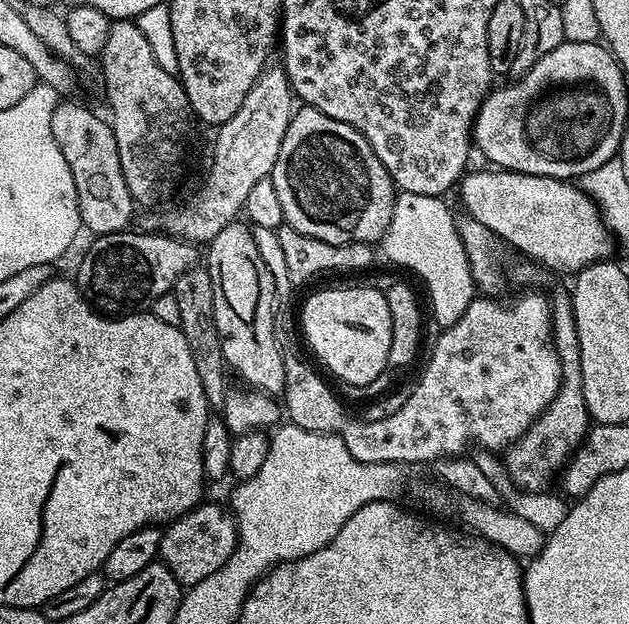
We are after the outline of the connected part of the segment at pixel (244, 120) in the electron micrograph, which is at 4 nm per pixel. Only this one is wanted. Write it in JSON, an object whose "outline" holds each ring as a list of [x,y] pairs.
{"outline":[[[267,66],[260,78],[256,78],[252,90],[248,90],[248,98],[244,98],[240,110],[236,110],[228,122],[217,125],[214,157],[210,160],[210,173],[206,176],[202,193],[187,208],[178,208],[175,212],[147,211],[150,213],[142,220],[143,229],[189,240],[195,246],[206,246],[220,230],[243,215],[252,186],[267,179],[276,166],[280,142],[284,142],[288,122],[296,111],[296,97],[290,89],[286,69],[277,67]]]}

